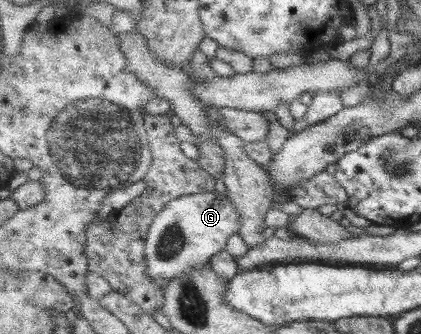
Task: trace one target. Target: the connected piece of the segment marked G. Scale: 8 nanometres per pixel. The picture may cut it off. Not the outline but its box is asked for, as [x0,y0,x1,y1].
[146,191,241,291]

